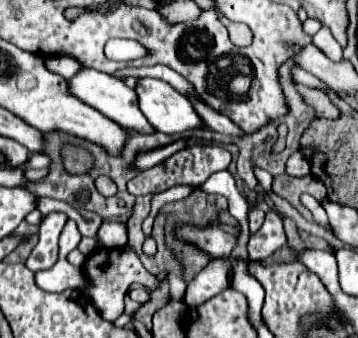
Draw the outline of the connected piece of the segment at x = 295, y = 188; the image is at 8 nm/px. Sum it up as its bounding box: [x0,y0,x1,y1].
[273,173,325,207]

